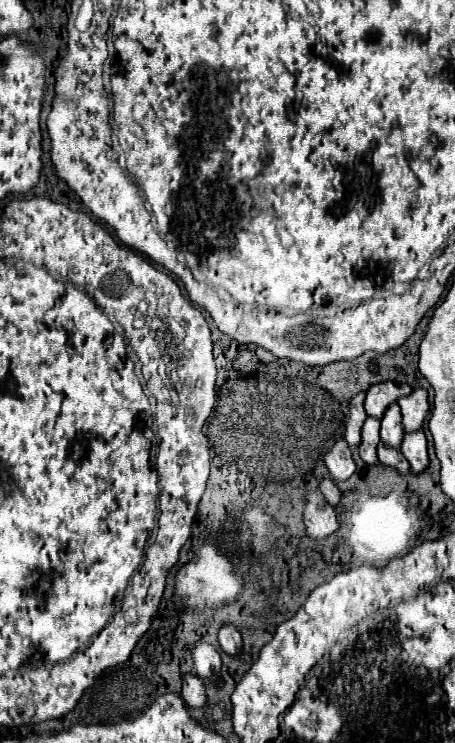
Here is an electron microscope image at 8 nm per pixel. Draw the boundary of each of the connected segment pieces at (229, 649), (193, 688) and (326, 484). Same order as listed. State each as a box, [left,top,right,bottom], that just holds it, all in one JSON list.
[[218,624,242,658],[182,676,206,708],[320,478,340,506]]

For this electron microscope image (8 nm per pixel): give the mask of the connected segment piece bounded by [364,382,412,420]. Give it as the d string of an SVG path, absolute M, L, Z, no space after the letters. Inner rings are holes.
M380 382L370 386L368 394L366 394L366 402L364 408L368 412L368 416L372 418L382 418L384 412L388 410L390 404L394 404L398 398L412 394L412 388L408 384L394 384L394 382Z

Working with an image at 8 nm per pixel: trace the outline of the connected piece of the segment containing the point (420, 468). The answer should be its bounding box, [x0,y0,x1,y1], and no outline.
[400,432,430,474]

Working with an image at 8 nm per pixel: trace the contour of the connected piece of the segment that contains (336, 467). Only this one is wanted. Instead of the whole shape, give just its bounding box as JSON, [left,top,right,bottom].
[324,440,356,482]

